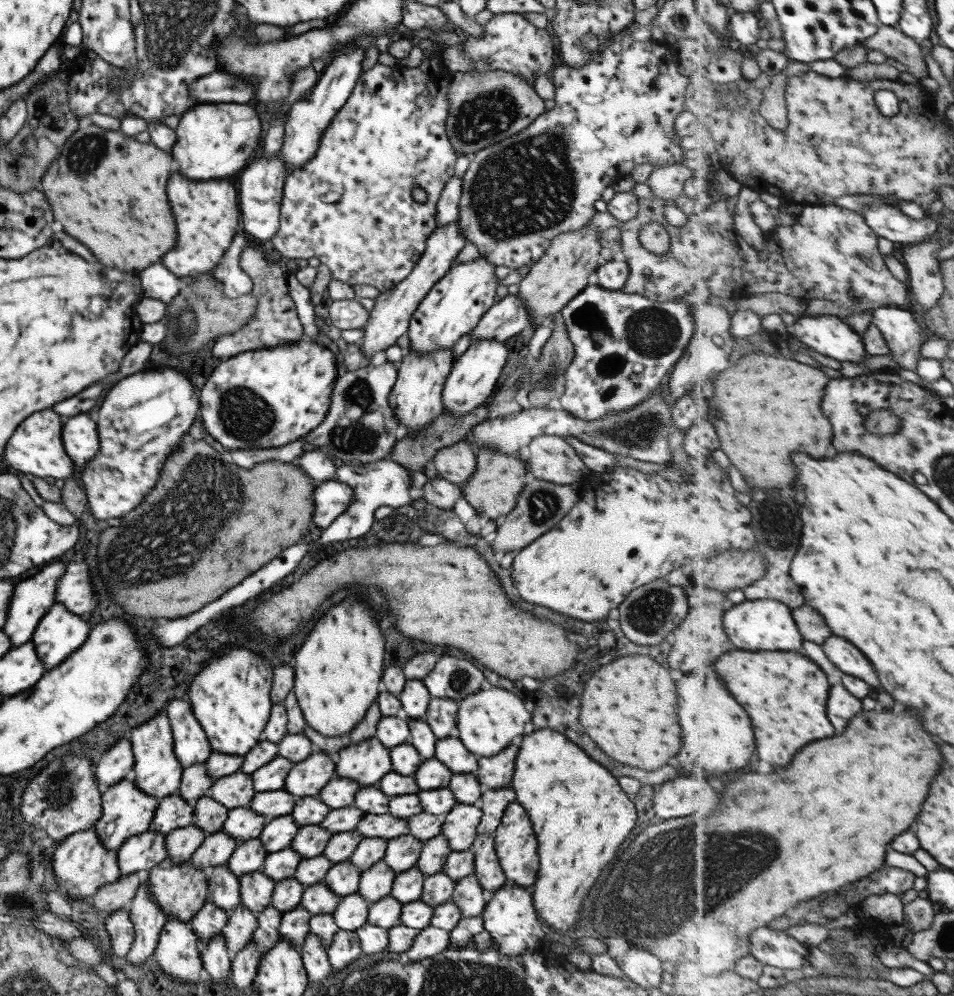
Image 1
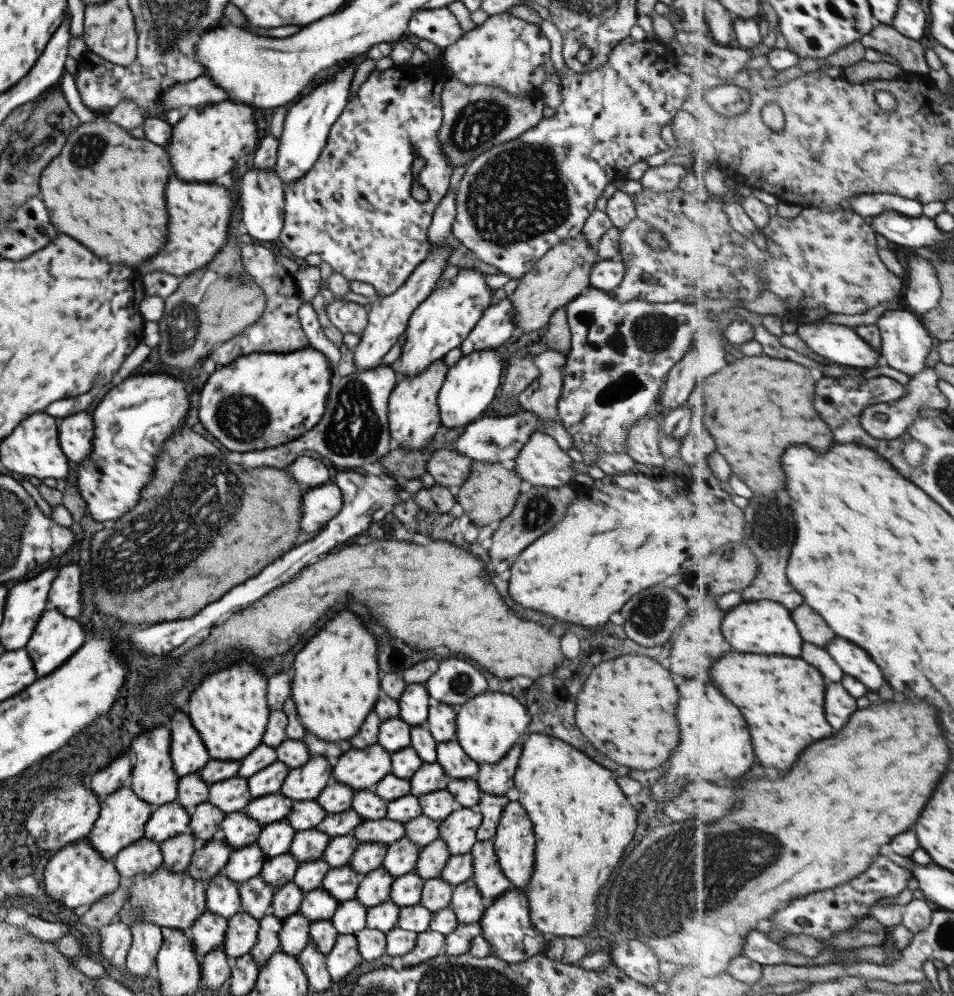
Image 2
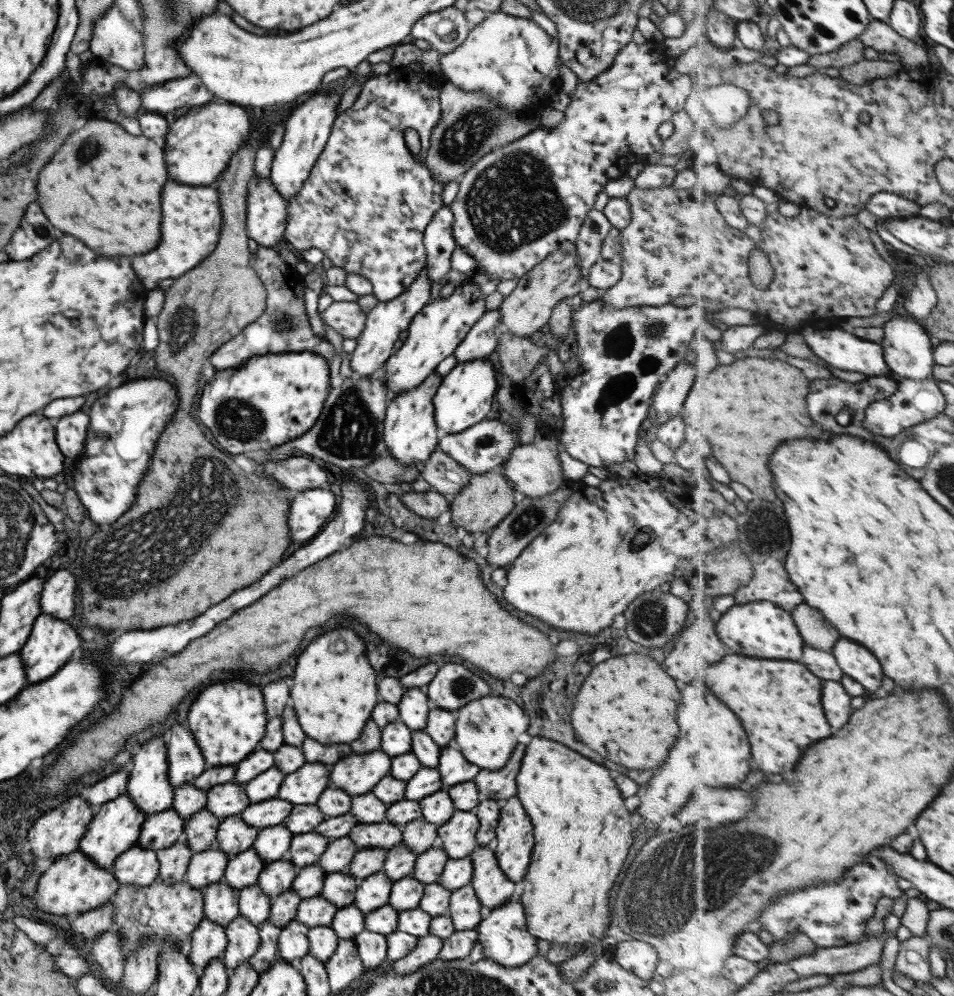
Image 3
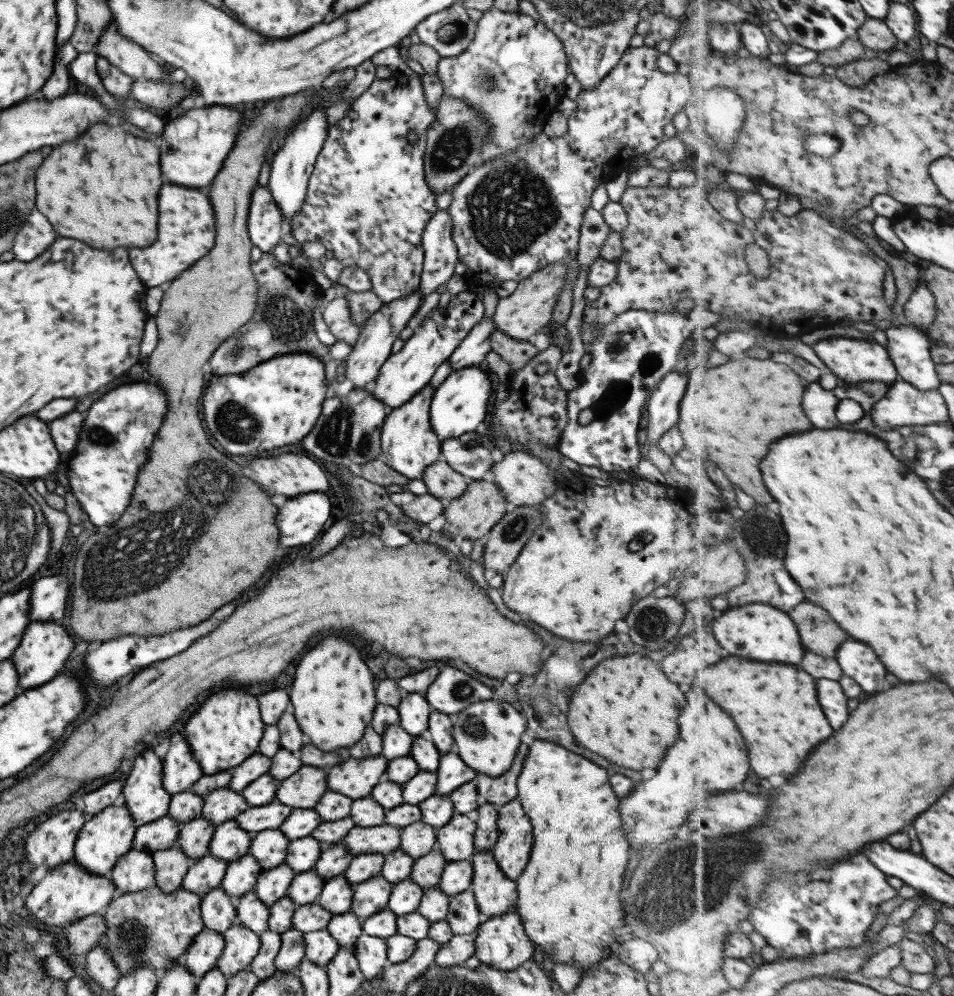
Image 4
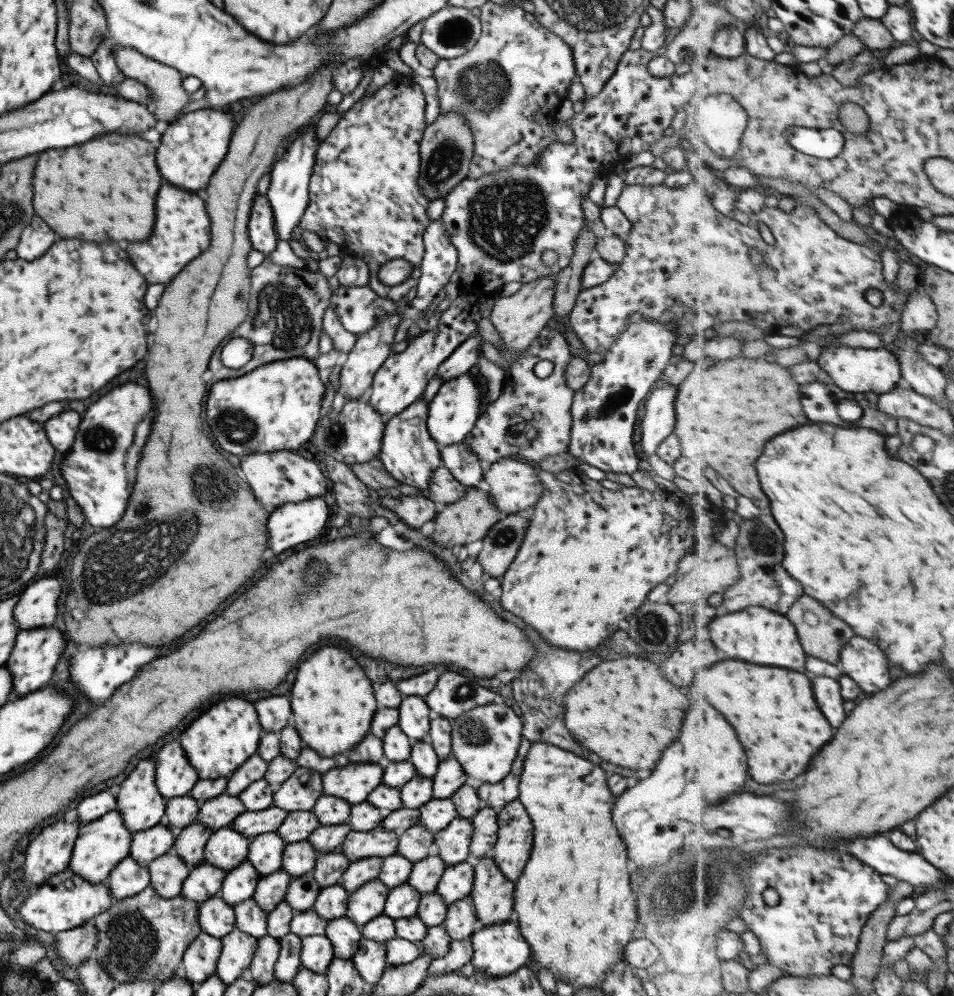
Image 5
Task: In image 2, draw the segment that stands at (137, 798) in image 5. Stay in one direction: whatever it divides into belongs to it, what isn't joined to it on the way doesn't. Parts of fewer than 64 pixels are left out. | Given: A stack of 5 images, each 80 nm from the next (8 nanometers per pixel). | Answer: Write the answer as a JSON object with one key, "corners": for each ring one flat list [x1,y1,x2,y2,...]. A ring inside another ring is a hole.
{"corners":[[158,725,131,735,130,749,135,754,135,764,130,771,129,790,143,802,155,807,173,802,176,798,178,776,172,769,169,756,170,732,164,725]]}

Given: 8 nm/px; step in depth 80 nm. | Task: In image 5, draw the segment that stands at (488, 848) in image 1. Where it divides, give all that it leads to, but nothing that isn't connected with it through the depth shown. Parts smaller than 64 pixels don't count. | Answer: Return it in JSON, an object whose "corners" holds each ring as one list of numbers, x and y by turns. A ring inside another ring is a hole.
{"corners":[[489,858,473,863,473,880,469,898,476,922,482,926,505,924,514,903,514,881,507,880]]}

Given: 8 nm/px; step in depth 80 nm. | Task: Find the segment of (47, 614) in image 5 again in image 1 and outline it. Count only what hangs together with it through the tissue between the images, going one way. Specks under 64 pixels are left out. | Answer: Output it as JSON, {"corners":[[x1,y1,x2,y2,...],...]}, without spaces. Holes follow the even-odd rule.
{"corners":[[84,561,66,564,63,576,57,581,54,600,76,615,91,612,97,606,100,599,93,591,93,582]]}

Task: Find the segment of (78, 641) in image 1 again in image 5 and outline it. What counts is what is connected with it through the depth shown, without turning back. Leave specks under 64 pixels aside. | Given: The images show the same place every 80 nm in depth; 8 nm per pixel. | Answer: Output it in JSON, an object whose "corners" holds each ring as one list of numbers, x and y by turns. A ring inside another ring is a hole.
{"corners":[[51,626,18,631,9,658,5,661,5,667,12,676,12,696,19,697,45,687,64,646,61,632]]}

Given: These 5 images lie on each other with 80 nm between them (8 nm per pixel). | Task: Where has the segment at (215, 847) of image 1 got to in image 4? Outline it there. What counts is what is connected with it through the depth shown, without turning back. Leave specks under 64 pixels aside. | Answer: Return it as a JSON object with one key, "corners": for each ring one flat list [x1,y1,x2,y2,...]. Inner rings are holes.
{"corners":[[204,855,192,862,180,885,187,892,192,892,202,897,206,892,220,886,225,867,226,864,223,860]]}

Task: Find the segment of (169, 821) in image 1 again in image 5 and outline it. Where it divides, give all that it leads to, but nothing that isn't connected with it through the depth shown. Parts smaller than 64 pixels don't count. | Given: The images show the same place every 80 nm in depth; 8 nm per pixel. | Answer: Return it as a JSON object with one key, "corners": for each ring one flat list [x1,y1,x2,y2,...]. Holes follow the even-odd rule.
{"corners":[[159,823,153,828,134,832,129,846,129,856,139,865,148,867,149,862,167,854,173,847,176,833,161,826]]}

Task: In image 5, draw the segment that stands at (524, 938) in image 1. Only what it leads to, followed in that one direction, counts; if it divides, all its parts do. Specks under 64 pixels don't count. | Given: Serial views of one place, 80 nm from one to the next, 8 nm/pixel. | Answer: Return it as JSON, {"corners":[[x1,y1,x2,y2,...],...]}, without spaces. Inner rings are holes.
{"corners":[[513,922,482,926,469,939,472,944,470,962,475,972,485,977,497,978,514,973,531,959,529,945]]}

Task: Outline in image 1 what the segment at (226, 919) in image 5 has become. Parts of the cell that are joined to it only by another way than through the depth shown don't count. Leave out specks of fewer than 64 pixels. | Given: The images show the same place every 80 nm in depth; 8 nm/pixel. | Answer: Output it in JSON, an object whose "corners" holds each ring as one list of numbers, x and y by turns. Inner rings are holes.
{"corners":[[225,864,215,866,207,871,207,898,222,911,229,911,240,903,238,878]]}

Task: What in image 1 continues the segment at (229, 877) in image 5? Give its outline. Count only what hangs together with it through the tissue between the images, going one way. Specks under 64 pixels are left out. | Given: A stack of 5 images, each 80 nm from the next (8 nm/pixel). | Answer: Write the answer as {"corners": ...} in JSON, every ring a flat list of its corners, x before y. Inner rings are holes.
{"corners":[[258,836,244,841,238,843,225,864,237,878,243,874,249,874,249,872,259,871,267,854,262,848]]}

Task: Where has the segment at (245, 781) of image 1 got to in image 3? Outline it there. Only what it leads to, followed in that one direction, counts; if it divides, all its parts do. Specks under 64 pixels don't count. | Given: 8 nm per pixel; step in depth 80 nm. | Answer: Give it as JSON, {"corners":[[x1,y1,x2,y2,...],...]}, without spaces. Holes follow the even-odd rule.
{"corners":[[232,781,211,786,206,792,205,810,220,821,239,815,250,804,243,790,243,786,233,784]]}

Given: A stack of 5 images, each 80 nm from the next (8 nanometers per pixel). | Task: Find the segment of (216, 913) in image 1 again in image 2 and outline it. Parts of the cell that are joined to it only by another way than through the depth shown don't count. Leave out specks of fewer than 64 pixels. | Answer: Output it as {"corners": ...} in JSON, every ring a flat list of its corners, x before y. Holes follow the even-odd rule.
{"corners":[[207,909,202,913,193,922,188,932,198,962,207,951,222,948,226,930,226,920,223,920,221,916,209,914]]}

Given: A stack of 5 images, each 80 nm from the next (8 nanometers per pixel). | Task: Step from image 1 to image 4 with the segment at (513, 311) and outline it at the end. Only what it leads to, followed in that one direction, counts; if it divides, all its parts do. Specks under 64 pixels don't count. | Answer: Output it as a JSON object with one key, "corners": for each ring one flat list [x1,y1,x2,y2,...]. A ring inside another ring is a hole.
{"corners":[[492,320,481,321,471,328,471,332,463,338,463,341,453,350,447,360,451,372,469,366,484,365,485,354,490,350,488,339,489,335,493,333,493,328]]}

